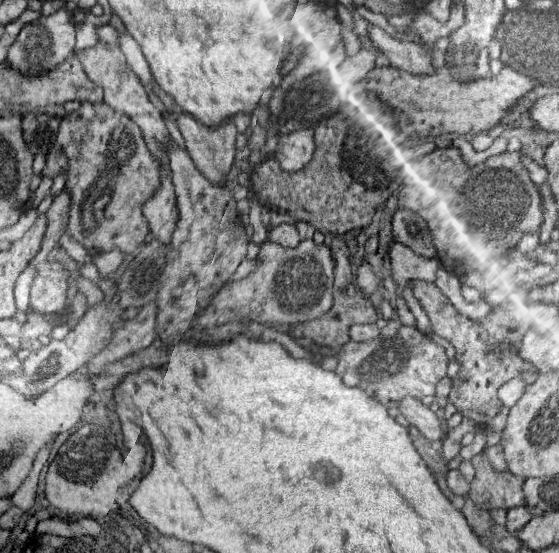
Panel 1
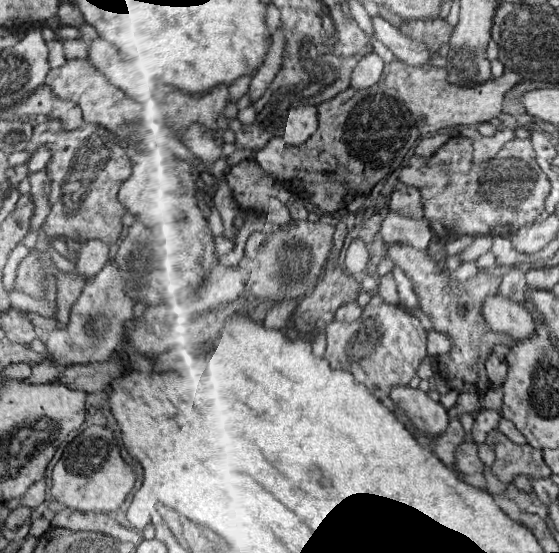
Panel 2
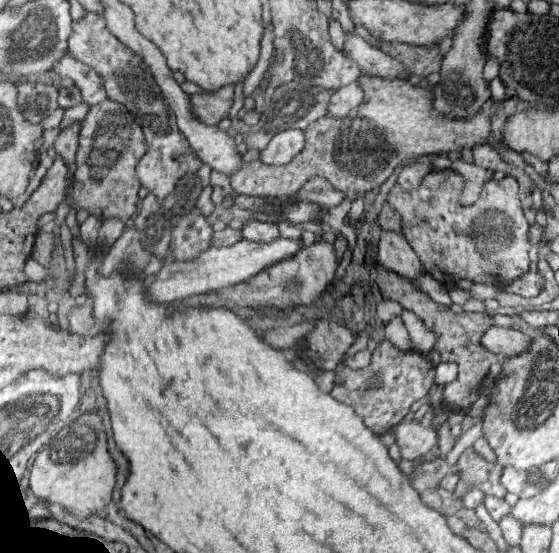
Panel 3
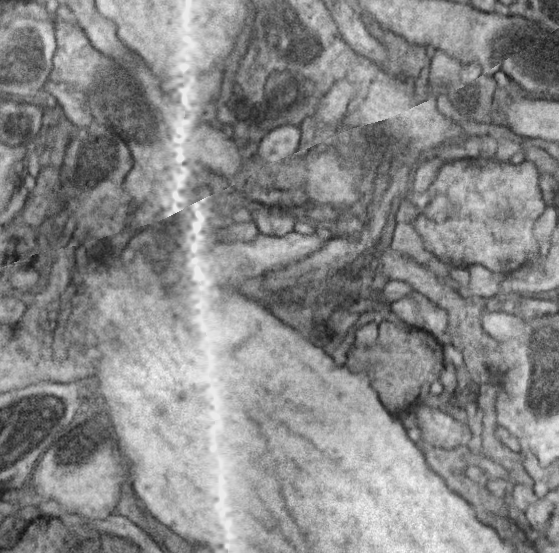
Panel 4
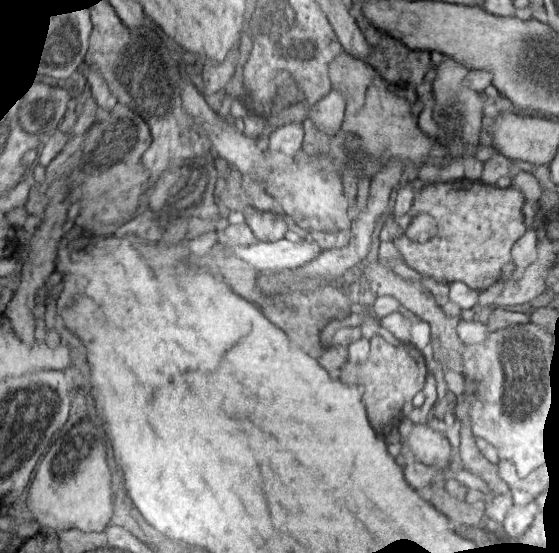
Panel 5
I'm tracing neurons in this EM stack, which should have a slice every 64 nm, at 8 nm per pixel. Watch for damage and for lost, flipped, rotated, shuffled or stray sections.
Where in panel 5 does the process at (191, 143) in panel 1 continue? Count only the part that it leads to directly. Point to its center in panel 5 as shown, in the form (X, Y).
(215, 75)

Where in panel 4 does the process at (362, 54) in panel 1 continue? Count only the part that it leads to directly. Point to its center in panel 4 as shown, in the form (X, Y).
(333, 107)

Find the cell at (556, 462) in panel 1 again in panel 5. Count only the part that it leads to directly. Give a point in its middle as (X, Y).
(512, 397)

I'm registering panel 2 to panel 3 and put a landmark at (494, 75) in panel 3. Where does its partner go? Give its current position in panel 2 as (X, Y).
(492, 59)

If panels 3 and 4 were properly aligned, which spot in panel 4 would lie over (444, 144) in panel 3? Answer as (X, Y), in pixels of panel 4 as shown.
(459, 134)

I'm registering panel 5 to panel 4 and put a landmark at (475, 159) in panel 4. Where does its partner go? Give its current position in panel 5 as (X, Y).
(460, 181)

